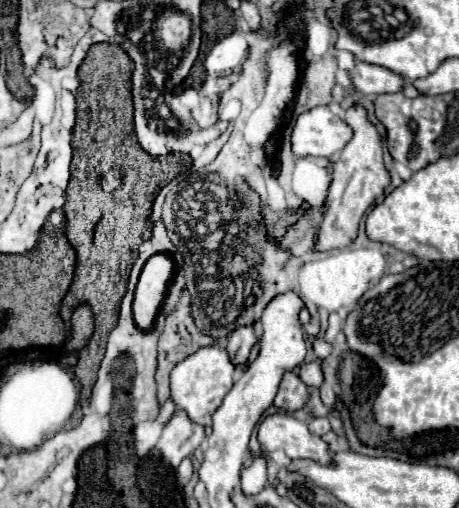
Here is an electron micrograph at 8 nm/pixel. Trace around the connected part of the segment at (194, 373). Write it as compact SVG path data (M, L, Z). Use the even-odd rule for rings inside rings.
M212 343L206 347L200 347L196 353L186 357L182 363L178 363L170 377L170 397L176 403L176 409L184 409L192 421L200 425L212 425L212 413L234 385L234 371L236 365L232 363L228 351L220 343Z

